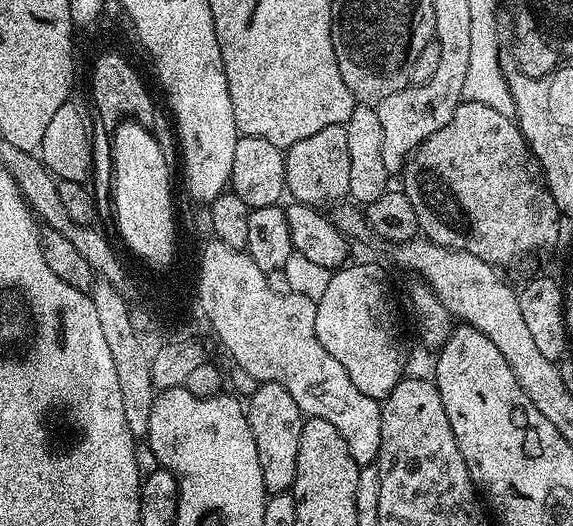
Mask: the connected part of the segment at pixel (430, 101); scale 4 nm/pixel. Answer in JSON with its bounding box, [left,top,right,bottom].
[375,63,469,173]

